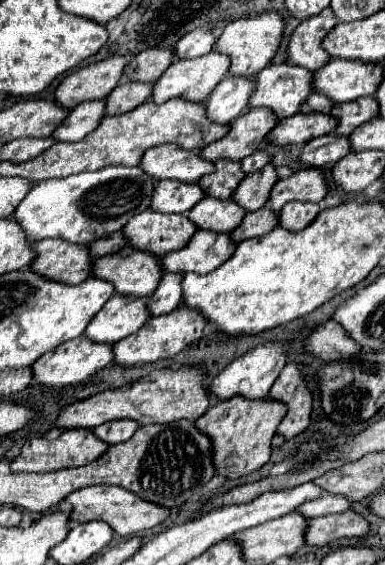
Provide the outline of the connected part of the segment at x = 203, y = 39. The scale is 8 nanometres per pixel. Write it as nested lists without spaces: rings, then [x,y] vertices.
[[[199,28],[195,32],[189,32],[183,40],[175,44],[175,54],[177,58],[197,58],[213,50],[217,36],[211,30]]]

